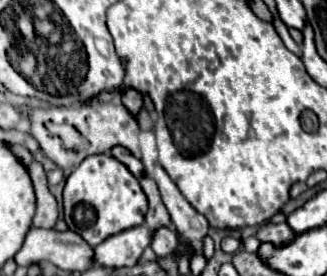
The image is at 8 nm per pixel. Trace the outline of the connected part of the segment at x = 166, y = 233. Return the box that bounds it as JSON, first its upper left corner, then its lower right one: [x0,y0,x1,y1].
[151,227,177,257]

